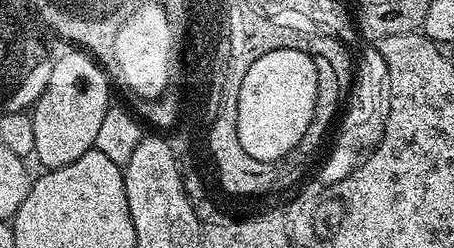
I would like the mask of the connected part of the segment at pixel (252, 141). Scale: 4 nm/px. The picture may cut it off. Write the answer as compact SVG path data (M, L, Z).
M277 50L259 57L243 76L239 89L238 102L238 136L243 152L256 162L281 162L295 144L302 140L307 126L315 112L316 98L316 64L312 54L301 50Z

